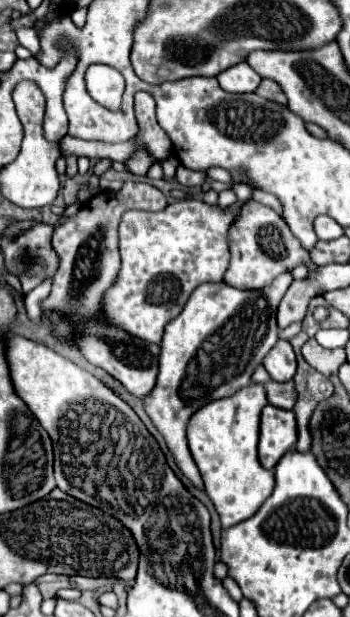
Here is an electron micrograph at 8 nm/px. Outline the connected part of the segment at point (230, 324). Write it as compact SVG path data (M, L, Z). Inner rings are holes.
M292 274L278 276L262 290L238 290L220 284L202 284L188 298L184 310L166 326L160 344L160 372L156 386L142 398L144 410L162 434L170 454L194 488L204 490L198 466L188 450L186 426L190 416L204 404L232 396L250 384L250 376L278 342L276 310L292 284Z

